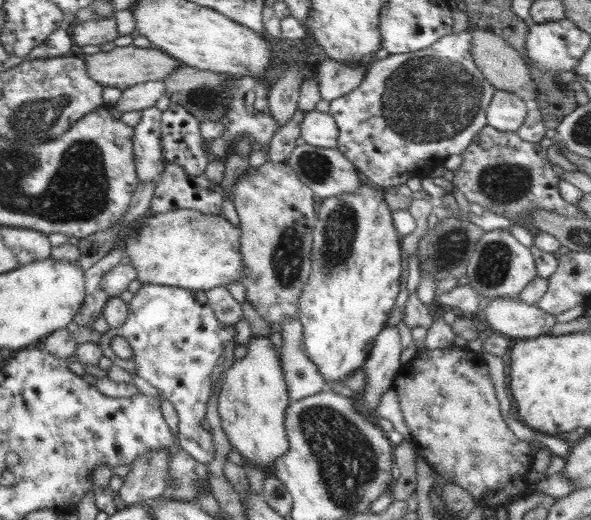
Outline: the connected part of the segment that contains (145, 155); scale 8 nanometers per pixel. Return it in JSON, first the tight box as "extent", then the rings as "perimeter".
{"extent":[132,105,164,182],"perimeter":[[[155,105],[141,110],[141,120],[132,129],[134,165],[139,182],[155,181],[164,167],[162,134],[160,129],[162,111]]]}

